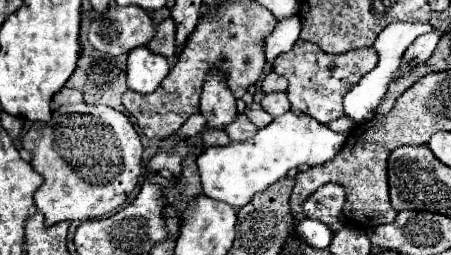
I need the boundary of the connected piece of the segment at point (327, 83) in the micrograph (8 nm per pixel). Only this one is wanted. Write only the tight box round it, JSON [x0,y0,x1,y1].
[274,40,376,122]

